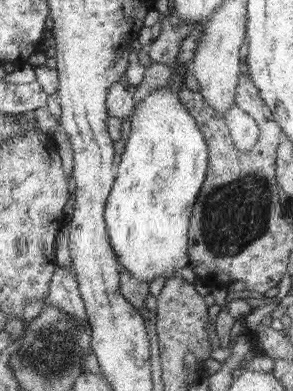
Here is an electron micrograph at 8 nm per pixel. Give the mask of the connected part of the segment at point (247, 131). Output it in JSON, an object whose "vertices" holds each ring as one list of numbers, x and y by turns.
{"vertices":[[231,107,222,115,226,121,230,135,238,151,249,153,258,142,260,129,255,119,252,119,243,109]]}

